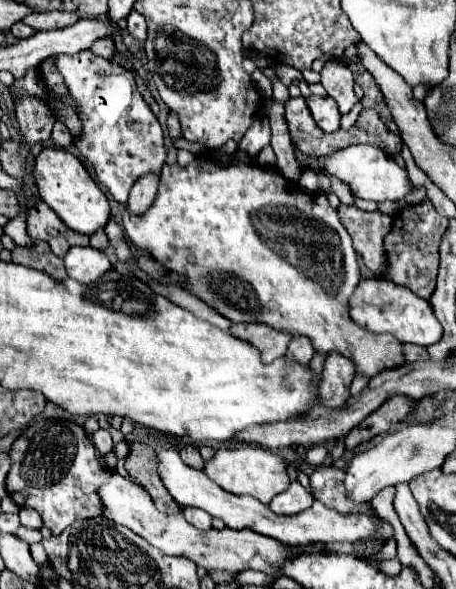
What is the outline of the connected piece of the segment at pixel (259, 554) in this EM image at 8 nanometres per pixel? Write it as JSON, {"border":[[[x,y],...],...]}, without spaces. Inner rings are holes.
{"border":[[[112,473],[108,483],[104,483],[98,489],[98,497],[102,499],[102,515],[112,519],[114,523],[126,525],[146,541],[150,541],[154,547],[158,547],[166,555],[182,555],[192,559],[196,565],[204,567],[206,571],[222,569],[222,571],[246,571],[246,569],[256,569],[262,573],[276,573],[276,567],[282,565],[282,561],[296,557],[296,553],[312,553],[314,549],[326,549],[332,553],[352,553],[354,555],[354,545],[352,543],[326,543],[326,545],[306,545],[302,549],[292,549],[286,547],[266,535],[258,535],[250,529],[210,529],[210,531],[198,531],[194,525],[186,523],[184,515],[168,515],[162,513],[154,507],[150,495],[136,485],[134,481]]]}

